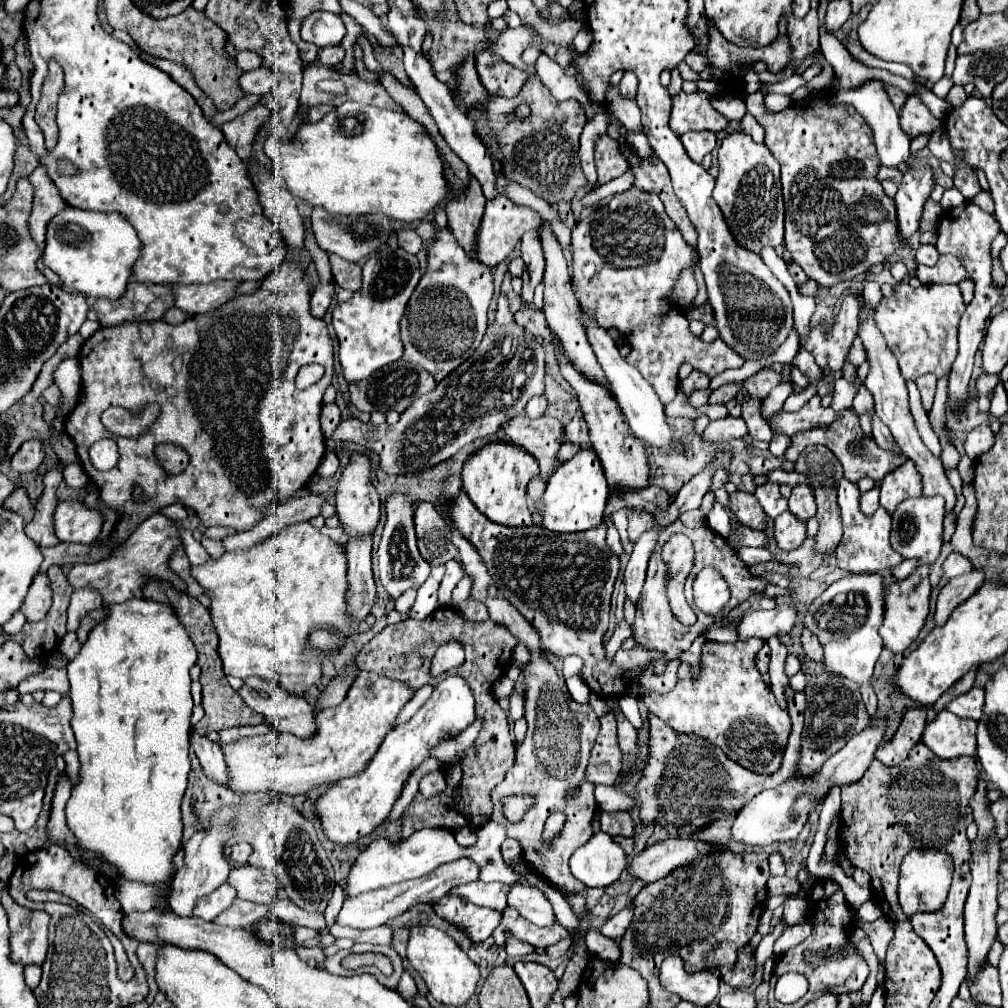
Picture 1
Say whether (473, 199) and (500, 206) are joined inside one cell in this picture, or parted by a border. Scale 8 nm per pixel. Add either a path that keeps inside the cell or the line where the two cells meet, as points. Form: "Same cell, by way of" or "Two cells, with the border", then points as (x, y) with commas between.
Two cells, with the border (475, 257), (475, 251), (477, 250), (478, 245), (478, 228), (481, 226), (482, 214), (485, 214), (486, 200)

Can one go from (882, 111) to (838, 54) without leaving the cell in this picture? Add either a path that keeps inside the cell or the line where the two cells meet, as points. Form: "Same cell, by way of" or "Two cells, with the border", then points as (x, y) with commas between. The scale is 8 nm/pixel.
Two cells, with the border (835, 89), (856, 89), (858, 86), (860, 86), (860, 84), (868, 82), (868, 80), (871, 79), (879, 79), (880, 81), (883, 81), (886, 85)

